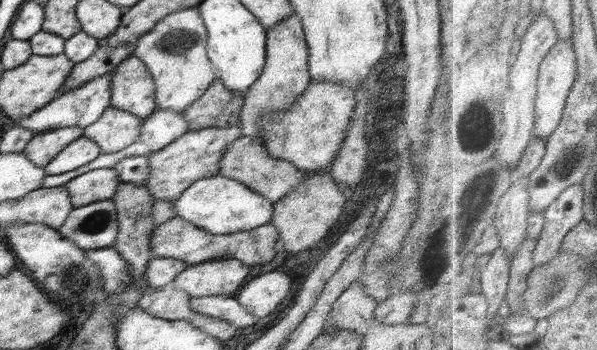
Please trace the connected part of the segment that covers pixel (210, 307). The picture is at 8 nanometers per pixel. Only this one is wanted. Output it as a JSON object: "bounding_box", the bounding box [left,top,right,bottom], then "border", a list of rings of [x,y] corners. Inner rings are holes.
{"bounding_box":[190,295,255,328],"border":[[[219,295],[206,297],[190,297],[190,307],[199,314],[223,319],[245,328],[255,324],[253,316],[235,297]]]}

